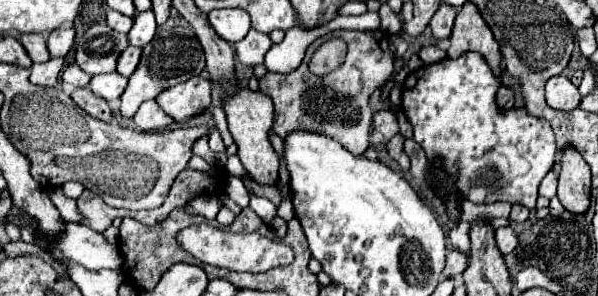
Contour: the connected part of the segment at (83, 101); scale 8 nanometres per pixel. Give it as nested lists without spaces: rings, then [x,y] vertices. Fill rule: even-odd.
[[[78,88],[74,94],[72,94],[72,100],[84,110],[88,112],[90,116],[102,120],[102,122],[110,122],[112,120],[112,112],[110,112],[110,106],[104,98],[96,96],[90,88]]]

